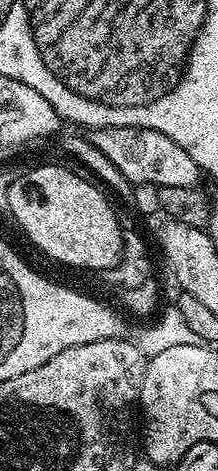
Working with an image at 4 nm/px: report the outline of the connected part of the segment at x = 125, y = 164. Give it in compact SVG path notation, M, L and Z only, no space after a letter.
M101 127L90 130L89 140L133 186L153 184L158 187L164 185L195 187L200 184L199 165L193 163L189 151L185 151L185 147L177 147L177 143L169 139L169 135L161 135L157 131L141 127Z

